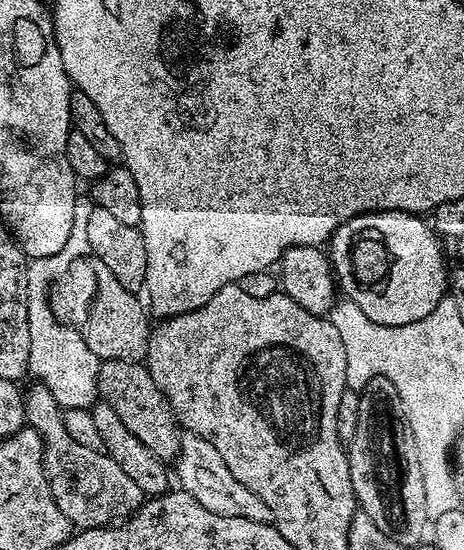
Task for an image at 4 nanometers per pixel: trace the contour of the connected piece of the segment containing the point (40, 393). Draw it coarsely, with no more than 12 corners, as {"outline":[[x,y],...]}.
{"outline":[[46,387],[26,390],[48,487],[80,530],[131,518],[146,495],[66,432]]}

